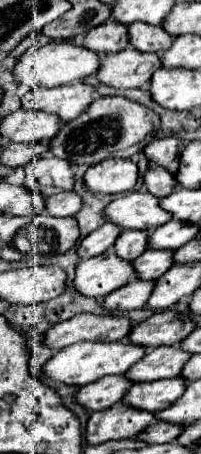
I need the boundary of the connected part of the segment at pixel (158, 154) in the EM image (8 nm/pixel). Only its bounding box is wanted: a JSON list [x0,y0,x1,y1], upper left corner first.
[145,138,185,174]

